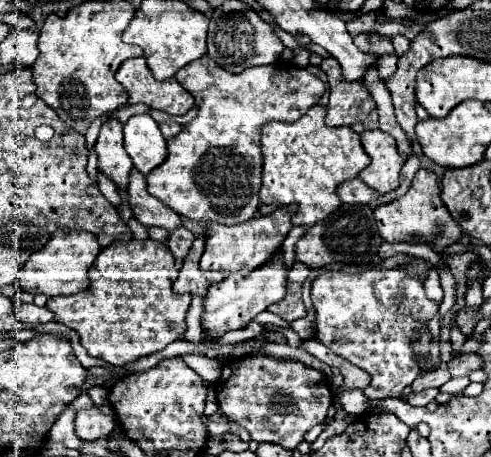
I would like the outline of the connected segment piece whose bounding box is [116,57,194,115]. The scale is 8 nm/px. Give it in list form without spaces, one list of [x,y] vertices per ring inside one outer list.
[[[144,57],[124,61],[116,73],[116,81],[126,89],[130,105],[144,103],[168,115],[184,115],[194,105],[194,97],[174,77],[170,81],[156,81]]]

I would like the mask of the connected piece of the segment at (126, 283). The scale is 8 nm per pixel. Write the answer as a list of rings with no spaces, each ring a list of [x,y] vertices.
[[[144,239],[144,241],[128,241],[114,243],[104,247],[96,257],[94,265],[88,271],[90,287],[82,293],[68,297],[50,297],[46,307],[54,313],[54,319],[80,335],[82,347],[92,355],[100,357],[110,365],[126,365],[144,355],[162,351],[172,341],[180,339],[186,333],[186,313],[190,307],[190,295],[174,295],[172,283],[178,279],[178,269],[170,249],[162,241]]]

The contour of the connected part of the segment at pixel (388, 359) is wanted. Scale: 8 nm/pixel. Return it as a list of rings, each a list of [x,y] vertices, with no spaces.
[[[404,267],[392,269],[366,269],[360,275],[344,275],[338,269],[328,269],[320,277],[312,281],[312,303],[316,309],[316,333],[314,337],[326,345],[332,353],[348,359],[360,369],[372,375],[372,383],[368,387],[368,399],[386,399],[386,397],[402,397],[402,389],[412,385],[416,375],[420,373],[418,363],[414,361],[414,353],[410,349],[418,329],[426,325],[430,319],[438,315],[440,303],[426,297],[426,279],[418,275],[410,275]]]

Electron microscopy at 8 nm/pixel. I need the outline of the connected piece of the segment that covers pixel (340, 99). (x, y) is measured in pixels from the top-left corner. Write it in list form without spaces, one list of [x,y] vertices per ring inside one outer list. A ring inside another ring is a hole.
[[[334,57],[322,61],[322,71],[328,75],[330,85],[330,103],[326,125],[340,127],[340,125],[354,125],[354,123],[370,123],[378,119],[376,103],[370,93],[364,89],[362,81],[346,81],[342,77],[342,67]]]

